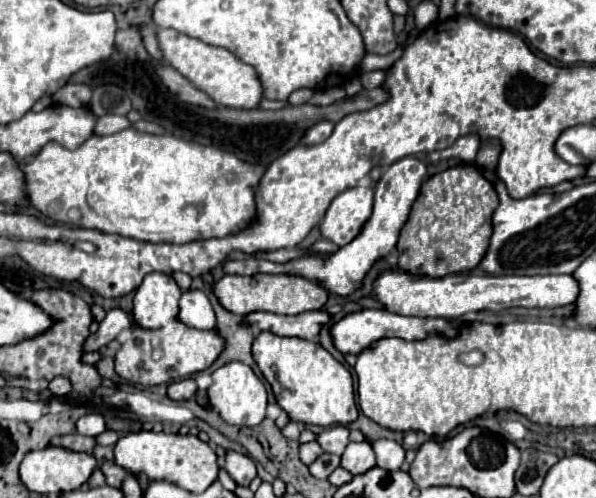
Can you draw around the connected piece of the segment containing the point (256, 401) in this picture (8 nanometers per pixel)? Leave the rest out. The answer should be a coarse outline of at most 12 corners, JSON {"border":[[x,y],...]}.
{"border":[[243,362],[213,372],[207,392],[227,424],[257,426],[267,390]]}

